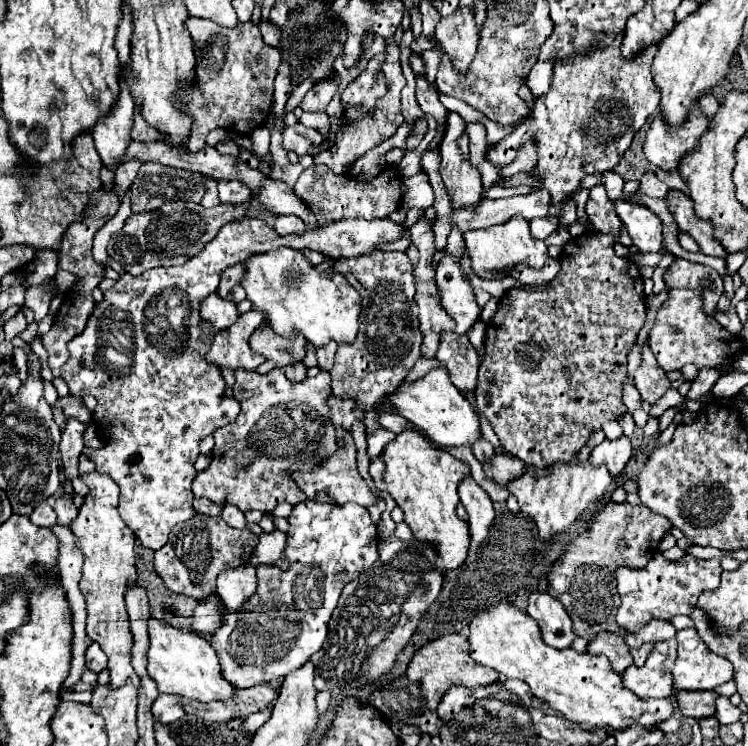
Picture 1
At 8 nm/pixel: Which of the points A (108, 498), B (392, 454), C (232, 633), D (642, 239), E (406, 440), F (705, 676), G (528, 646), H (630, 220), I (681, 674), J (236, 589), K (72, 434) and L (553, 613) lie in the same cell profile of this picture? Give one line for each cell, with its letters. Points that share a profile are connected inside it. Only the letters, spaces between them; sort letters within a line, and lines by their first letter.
A
B E
C
D H
F I
G
J
K
L

